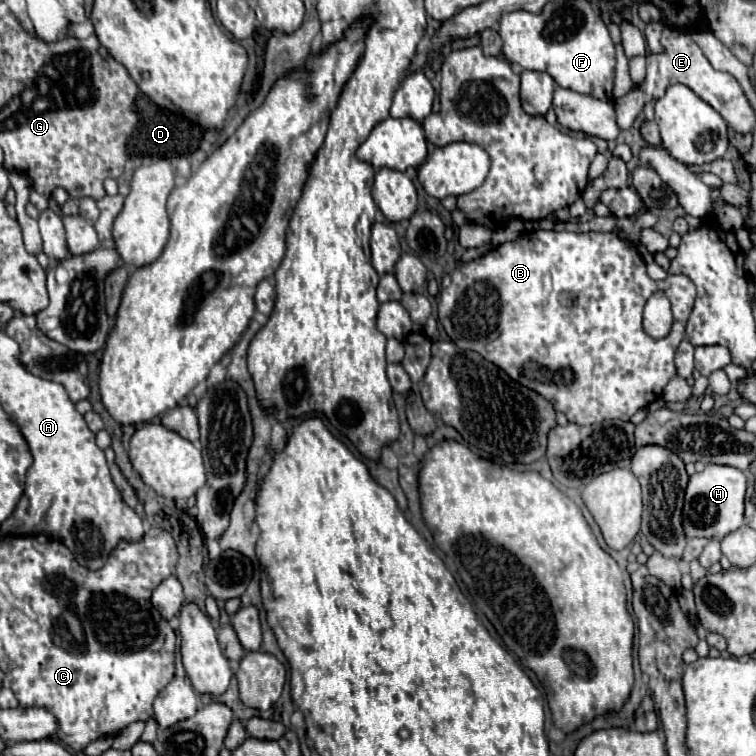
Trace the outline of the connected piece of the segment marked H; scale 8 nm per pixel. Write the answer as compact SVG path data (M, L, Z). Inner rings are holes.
M705 465L701 473L691 475L683 503L685 537L687 539L707 537L721 541L725 535L739 529L743 525L745 491L747 491L747 475L729 465Z

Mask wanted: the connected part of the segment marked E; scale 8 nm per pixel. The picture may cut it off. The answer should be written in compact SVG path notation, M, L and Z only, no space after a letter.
M667 27L667 29L663 29L663 35L661 35L661 47L663 47L661 53L649 53L647 55L647 75L645 75L645 81L637 89L629 91L627 95L623 95L623 97L619 97L615 101L619 129L627 131L633 125L633 121L637 119L637 115L643 111L643 107L651 99L663 97L663 93L665 93L665 89L669 85L683 83L693 93L697 93L705 103L709 103L727 121L729 127L733 127L739 133L753 131L753 127L755 127L755 111L749 105L741 85L737 83L737 79L731 73L723 73L723 71L713 69L711 63L707 61L707 57L703 55L703 51L691 39L689 33L683 33L679 29Z

